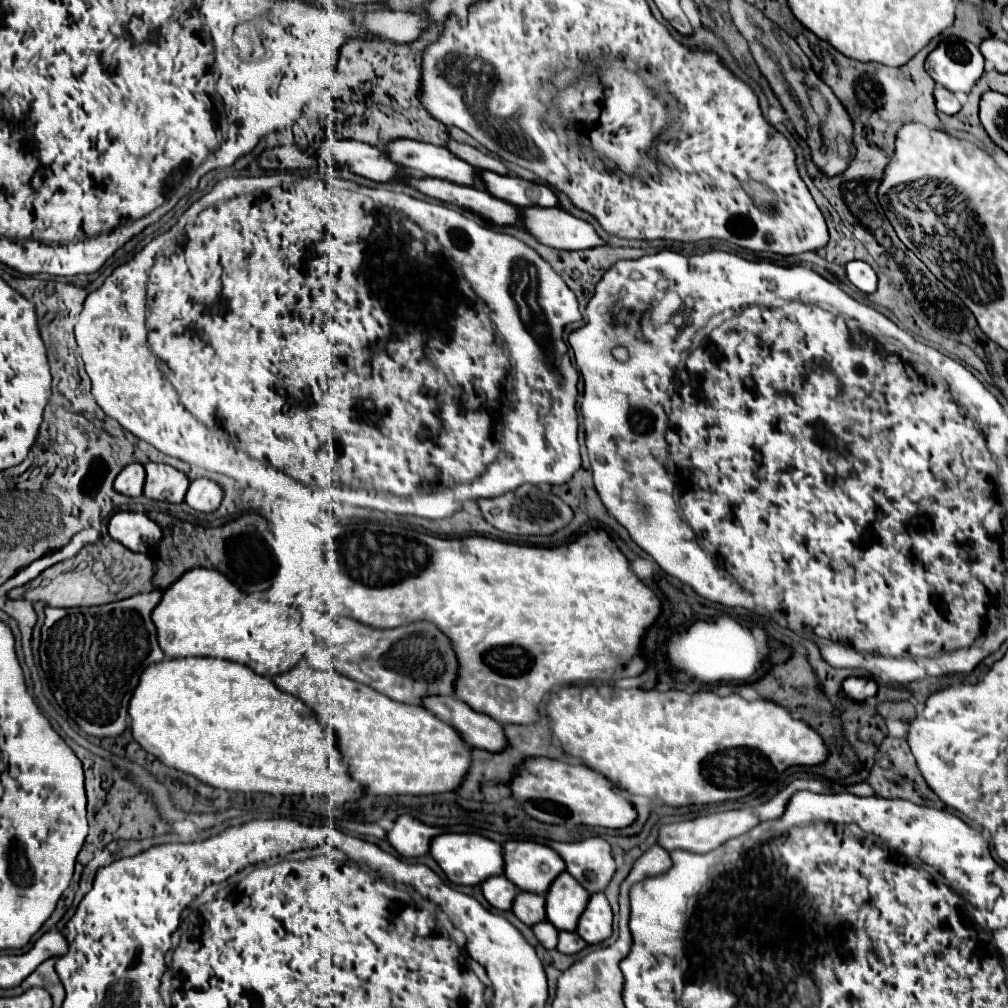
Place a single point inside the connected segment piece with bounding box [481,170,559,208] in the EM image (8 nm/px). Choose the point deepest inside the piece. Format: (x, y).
(512, 189)

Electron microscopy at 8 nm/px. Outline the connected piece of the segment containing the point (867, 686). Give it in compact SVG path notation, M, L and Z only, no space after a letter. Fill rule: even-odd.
M861 676L861 678L847 678L845 682L843 682L843 692L847 694L847 696L851 696L853 700L857 700L857 702L861 702L861 700L865 700L865 698L869 698L869 696L875 696L877 694L877 682L875 680L871 680L871 678L867 678L867 676Z

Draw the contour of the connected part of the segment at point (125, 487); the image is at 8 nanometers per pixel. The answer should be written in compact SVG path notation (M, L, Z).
M129 464L127 468L121 470L121 474L115 478L113 488L119 494L125 496L141 496L143 494L143 484L145 484L145 470L141 464Z

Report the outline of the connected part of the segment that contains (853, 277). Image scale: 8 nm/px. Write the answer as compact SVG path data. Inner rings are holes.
M849 262L847 264L847 278L863 292L871 294L877 290L877 274L873 272L873 268L865 262Z

